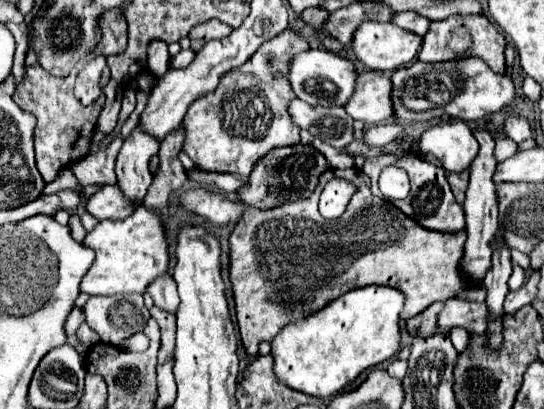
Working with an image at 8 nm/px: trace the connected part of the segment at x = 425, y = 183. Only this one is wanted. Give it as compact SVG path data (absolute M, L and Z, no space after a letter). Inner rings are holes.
M377 156L377 158L367 158L365 160L365 166L363 166L363 172L371 178L371 190L373 194L379 194L379 188L377 188L377 180L379 180L379 174L385 166L399 166L403 168L407 174L409 174L409 180L411 180L411 192L405 200L399 200L399 202L393 202L401 212L405 212L409 218L413 218L419 226L427 228L427 230L435 230L435 232L461 232L465 230L465 216L463 216L463 208L455 202L453 198L453 192L449 188L449 182L445 178L445 174L441 172L441 168L429 164L429 162L423 162L419 156L405 156L405 158L397 158L397 156Z

